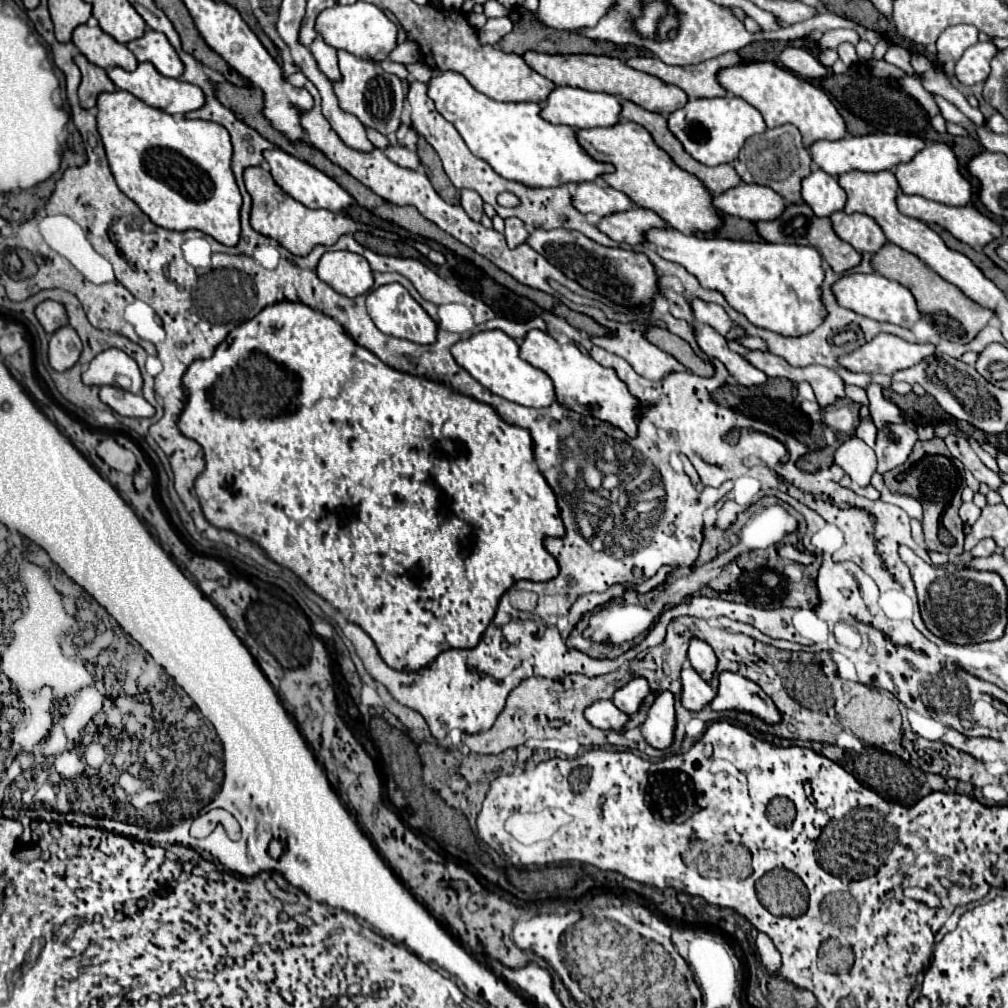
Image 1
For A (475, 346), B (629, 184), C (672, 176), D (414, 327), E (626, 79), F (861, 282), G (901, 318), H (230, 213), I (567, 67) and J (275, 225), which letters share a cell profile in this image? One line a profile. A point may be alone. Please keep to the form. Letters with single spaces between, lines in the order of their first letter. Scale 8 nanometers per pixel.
A
B C
D
E I
F G
H
J

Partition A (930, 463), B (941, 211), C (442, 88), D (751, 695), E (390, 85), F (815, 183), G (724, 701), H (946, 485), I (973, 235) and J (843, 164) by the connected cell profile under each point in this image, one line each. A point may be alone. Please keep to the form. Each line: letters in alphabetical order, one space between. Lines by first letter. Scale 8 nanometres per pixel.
A H
B I
C
D G
E
F
J

